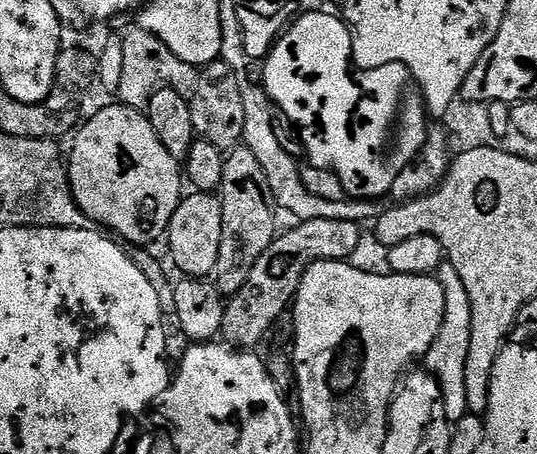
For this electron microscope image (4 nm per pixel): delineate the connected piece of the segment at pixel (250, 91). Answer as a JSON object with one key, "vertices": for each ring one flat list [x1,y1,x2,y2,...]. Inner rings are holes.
{"vertices":[[245,75,239,77,239,86,241,87,241,103,245,103,245,131,243,132,242,144,253,151,257,157,258,163,265,171,265,176,269,181,269,187,272,189,272,195,277,202,280,210,288,209,291,213,296,213,296,218,312,221,314,217,332,217,341,219,347,217,348,202,331,201,332,199,317,199,311,194,308,182,303,182,300,167,292,167,287,153,279,149,275,137,271,133,271,121,267,121,267,105,263,105,264,99,267,98,266,92,257,87,257,81],[256,85,256,89,255,89]]}

